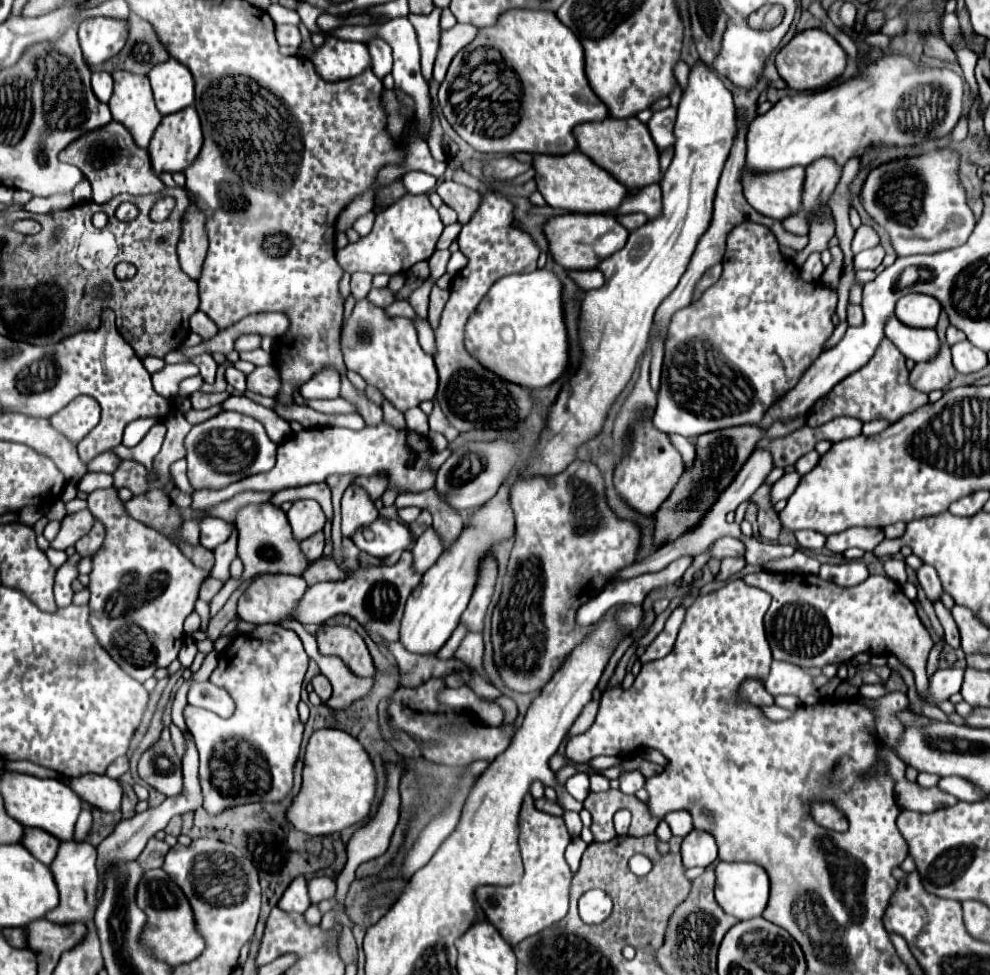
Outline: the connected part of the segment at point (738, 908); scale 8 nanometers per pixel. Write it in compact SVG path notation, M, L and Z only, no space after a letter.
M719 861L715 867L715 899L719 903L719 907L737 917L739 921L745 919L753 919L759 917L767 905L767 897L769 897L769 879L763 867L755 865L755 863L725 863Z

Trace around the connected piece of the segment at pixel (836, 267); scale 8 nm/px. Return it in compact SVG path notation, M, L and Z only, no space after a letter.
M829 247L831 255L833 255L833 263L823 271L821 275L821 283L825 283L827 287L833 287L837 289L839 285L839 277L841 277L841 269L843 269L843 253L841 253L841 247Z

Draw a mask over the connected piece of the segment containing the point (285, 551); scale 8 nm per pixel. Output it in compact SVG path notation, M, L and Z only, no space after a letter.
M261 503L261 505L247 505L239 511L235 527L239 531L239 547L237 555L245 565L243 577L239 581L229 579L222 589L214 596L209 603L210 618L213 618L225 605L232 593L247 579L259 575L259 573L291 573L291 575L303 575L311 561L303 555L299 541L293 537L293 531L287 523L287 515L271 505L271 503Z

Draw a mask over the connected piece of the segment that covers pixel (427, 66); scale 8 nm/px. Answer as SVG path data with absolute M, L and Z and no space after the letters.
M437 7L429 15L413 15L413 13L407 15L419 37L421 72L427 82L432 78L437 47L439 47L439 35L441 35L439 15L441 11L437 11Z

